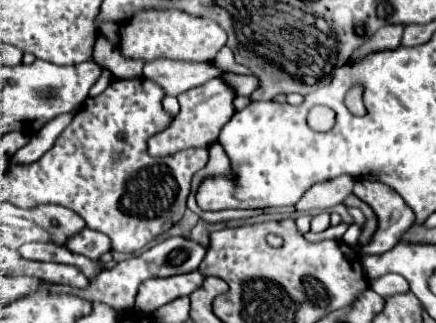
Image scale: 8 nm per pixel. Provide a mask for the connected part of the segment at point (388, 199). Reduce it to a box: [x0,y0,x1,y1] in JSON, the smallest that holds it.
[354,181,414,255]

